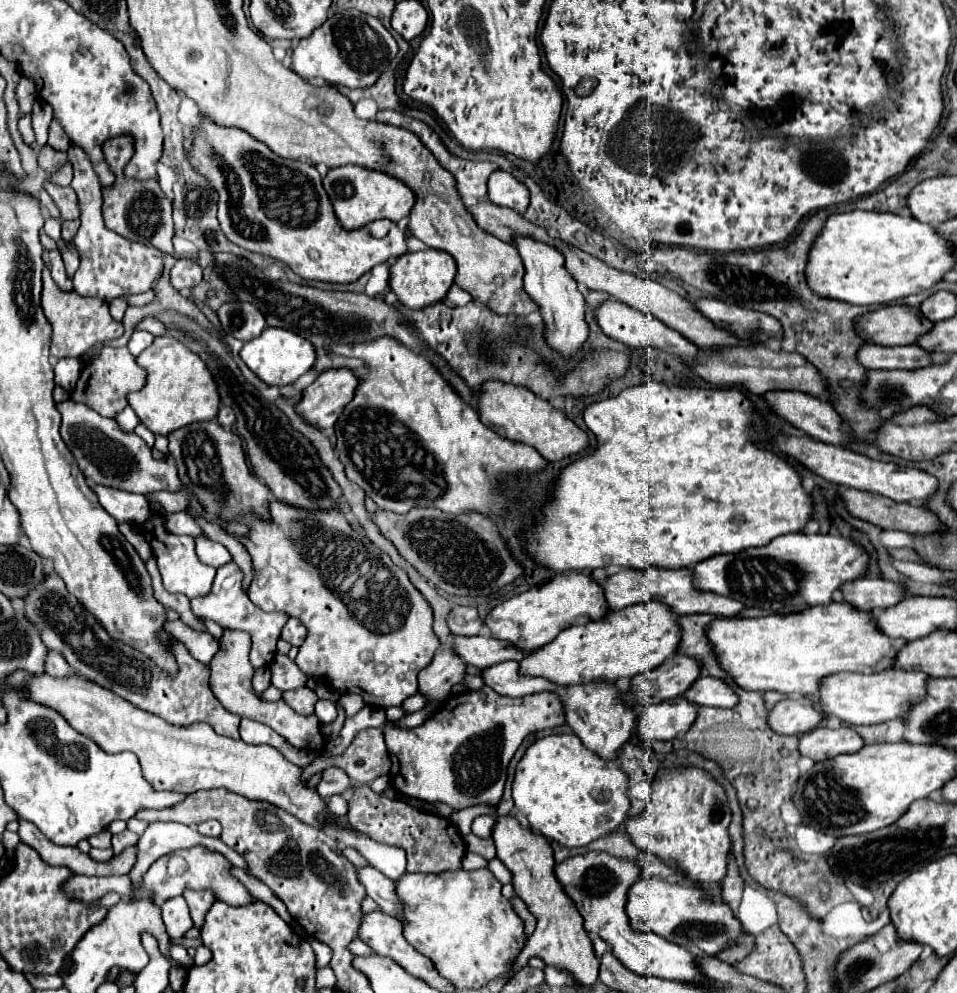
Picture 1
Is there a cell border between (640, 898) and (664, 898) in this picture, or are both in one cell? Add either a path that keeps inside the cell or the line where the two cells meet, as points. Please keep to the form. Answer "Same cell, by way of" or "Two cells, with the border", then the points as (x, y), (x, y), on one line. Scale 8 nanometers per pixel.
Same cell, by way of (651, 899)

